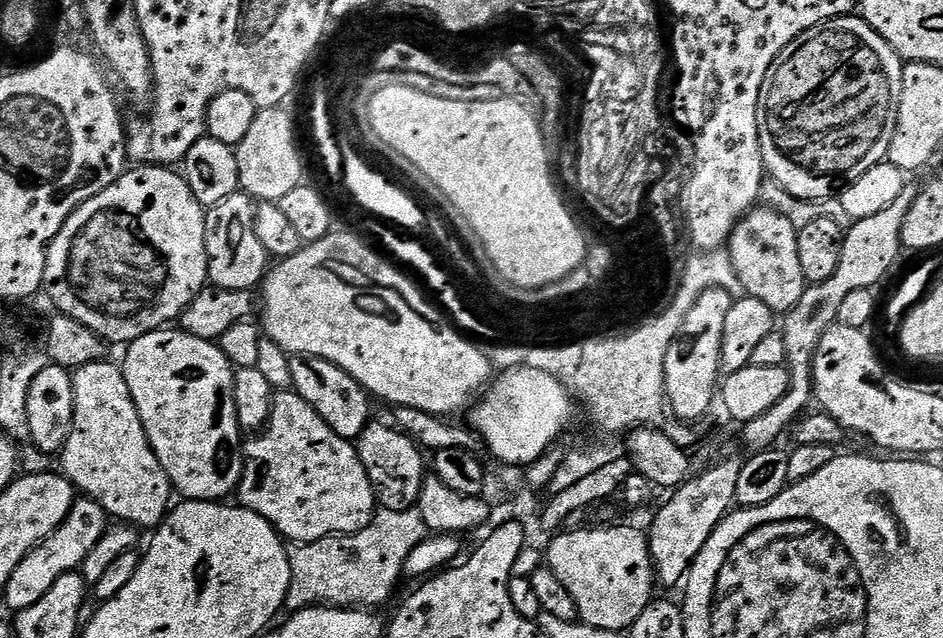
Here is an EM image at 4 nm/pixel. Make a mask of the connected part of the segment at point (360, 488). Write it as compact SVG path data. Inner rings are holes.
M280 390L272 397L268 425L246 444L247 460L238 489L239 503L266 518L285 541L309 544L327 536L348 536L365 528L376 515L376 495L370 486L366 466L356 453L356 445L342 438L322 422L322 418L295 390Z

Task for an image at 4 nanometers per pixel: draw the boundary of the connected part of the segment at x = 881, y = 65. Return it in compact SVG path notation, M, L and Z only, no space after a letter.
M856 14L840 16L837 20L828 20L825 24L806 30L801 36L794 38L794 42L790 42L790 46L786 46L786 50L782 50L782 54L778 54L778 58L774 58L758 98L758 130L760 131L762 158L767 175L780 184L786 192L800 200L823 201L839 197L844 189L854 182L858 182L858 178L862 178L862 174L866 174L866 170L870 170L870 166L885 163L896 129L898 82L904 73L904 65L905 61L902 57L863 18Z

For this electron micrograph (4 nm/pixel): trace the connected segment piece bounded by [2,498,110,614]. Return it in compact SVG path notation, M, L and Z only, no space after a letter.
M77 498L62 526L58 526L58 530L47 536L34 551L26 554L26 558L18 562L18 570L10 574L10 582L6 582L6 594L2 598L2 604L9 608L9 613L15 614L34 606L34 602L38 602L38 598L42 598L42 594L46 594L46 590L62 578L62 574L77 571L83 565L86 554L98 546L98 538L102 538L109 526L110 517L97 500Z

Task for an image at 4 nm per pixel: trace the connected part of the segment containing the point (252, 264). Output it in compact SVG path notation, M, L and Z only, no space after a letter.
M238 190L230 198L218 202L214 207L207 209L204 221L206 222L206 258L208 259L208 278L213 288L222 290L242 290L247 292L255 289L263 281L270 268L270 257L262 242L258 242L258 234L252 223L256 217L256 204L251 196Z

